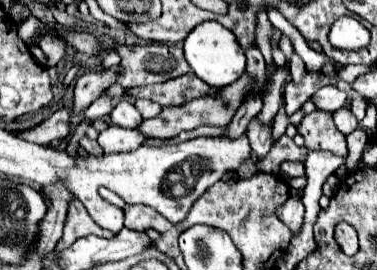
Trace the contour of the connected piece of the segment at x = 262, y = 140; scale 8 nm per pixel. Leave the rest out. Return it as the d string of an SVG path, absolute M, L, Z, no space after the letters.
M251 119L249 127L247 127L247 137L249 137L251 149L257 153L259 159L269 153L271 145L273 145L273 137L271 137L271 127L269 125L261 123L259 119Z

